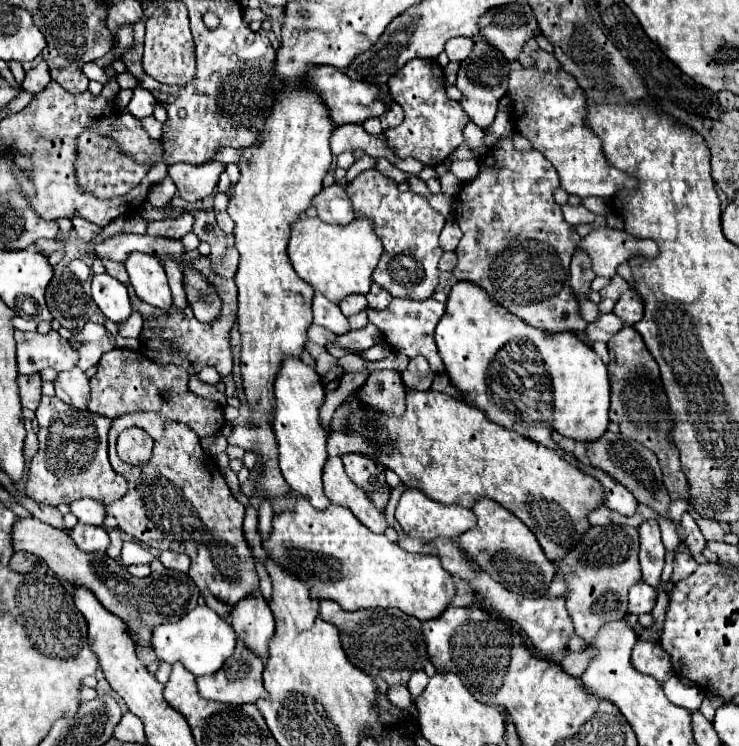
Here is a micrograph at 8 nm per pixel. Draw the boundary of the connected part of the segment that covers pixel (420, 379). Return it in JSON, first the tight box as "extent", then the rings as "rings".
{"extent":[402,356,434,390],"rings":[[[416,356],[408,362],[408,368],[402,372],[402,380],[408,390],[430,390],[434,372],[428,366],[428,360],[424,356]]]}

